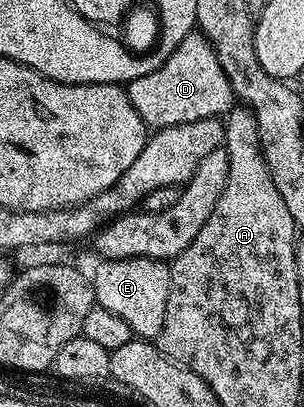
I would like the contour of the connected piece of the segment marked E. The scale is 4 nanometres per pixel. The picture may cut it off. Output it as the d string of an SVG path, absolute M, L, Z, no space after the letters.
M146 256L102 259L100 263L91 272L96 307L111 310L111 314L119 314L119 318L131 326L134 337L156 341L159 330L163 330L163 314L167 314L167 294L171 294L170 265L164 260Z

